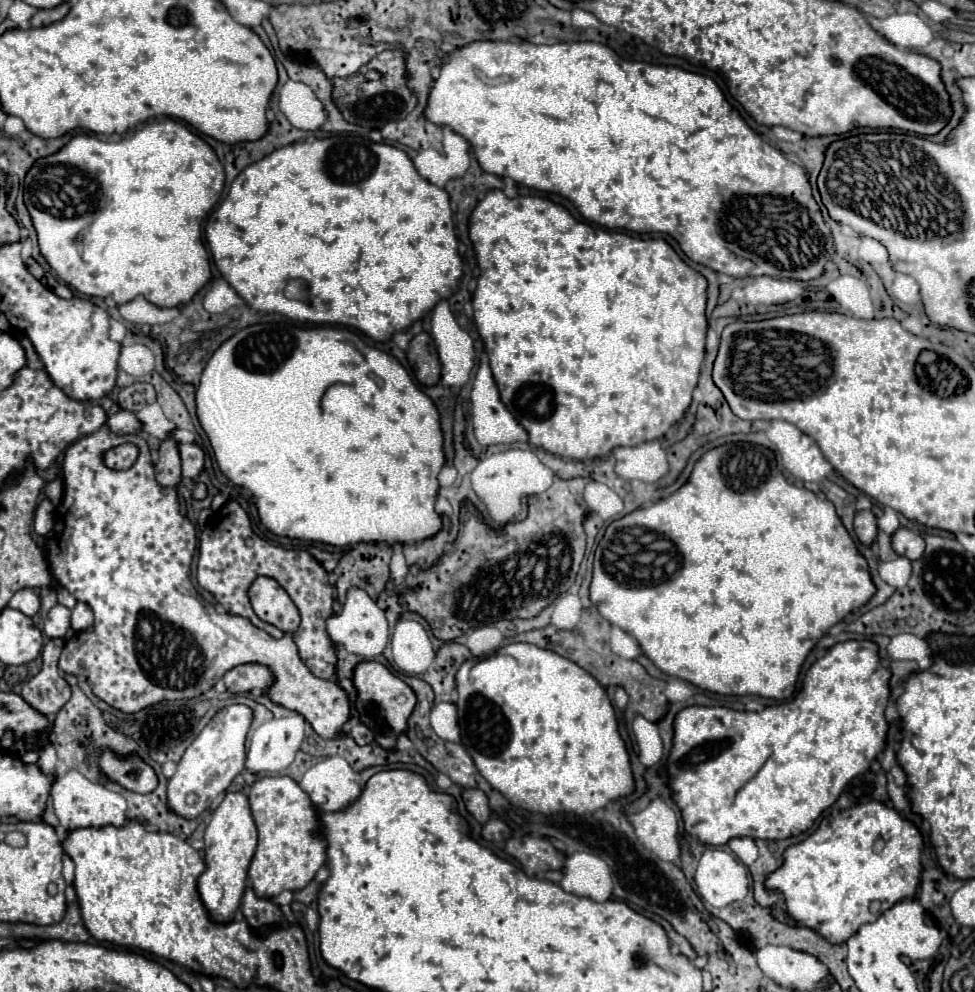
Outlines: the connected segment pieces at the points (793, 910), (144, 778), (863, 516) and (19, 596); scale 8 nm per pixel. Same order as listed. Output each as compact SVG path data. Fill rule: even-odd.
M880 801L856 805L844 809L844 813L826 817L816 833L806 841L792 845L784 851L784 865L766 879L766 887L780 891L786 899L788 913L816 933L822 933L830 943L848 941L864 923L872 923L876 915L870 913L870 903L880 901L882 909L890 909L902 899L914 899L920 887L922 875L922 835L918 827L904 819L894 807L886 807Z
M104 751L100 757L100 769L102 773L120 783L122 787L136 791L136 793L148 793L154 791L158 785L156 773L150 765L146 765L140 757L130 755L126 759L118 759L114 753Z
M864 509L864 511L858 511L856 517L854 517L854 531L858 535L858 539L866 545L872 545L872 541L876 539L876 533L878 533L878 527L876 527L876 517L870 509Z
M20 589L14 593L14 597L8 601L8 607L22 611L28 617L34 617L40 609L40 597L32 589Z

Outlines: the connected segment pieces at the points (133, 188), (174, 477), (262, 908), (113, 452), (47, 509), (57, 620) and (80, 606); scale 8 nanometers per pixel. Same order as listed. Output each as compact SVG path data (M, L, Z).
M177 120L146 122L136 135L120 139L79 133L58 153L32 165L24 189L42 255L58 278L82 295L110 297L116 305L142 295L156 307L184 307L212 277L200 227L222 195L224 167L204 139Z
M166 439L160 445L160 459L156 463L156 479L162 487L176 487L182 481L178 445L172 439Z
M248 887L244 891L242 913L244 913L246 921L250 923L250 927L254 927L254 929L258 929L262 925L278 925L278 923L282 923L280 907L276 903L272 903L270 899L256 897L252 887Z
M124 443L124 445L118 445L114 449L108 449L104 453L104 463L106 467L110 469L116 469L116 471L126 471L130 469L138 459L138 447L132 445L132 443Z
M44 499L38 509L36 509L36 517L34 517L34 531L38 535L46 535L48 531L54 529L54 521L52 521L52 511L54 511L54 505Z
M54 605L44 621L44 633L50 639L56 639L64 637L68 629L70 629L70 609L66 609L64 605Z
M76 603L76 607L72 609L72 629L74 631L84 631L92 623L94 623L92 609L86 603Z

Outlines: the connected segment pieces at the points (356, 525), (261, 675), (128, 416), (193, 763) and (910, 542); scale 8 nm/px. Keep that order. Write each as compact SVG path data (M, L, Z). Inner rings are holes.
M294 323L250 325L224 341L210 357L196 391L198 421L210 439L220 471L232 483L252 491L260 521L268 531L290 539L308 539L334 547L348 547L354 543L420 543L432 539L442 529L442 515L436 511L436 499L440 489L438 473L446 463L442 449L444 439L440 429L440 415L432 399L422 393L409 371L400 363L396 363L396 369L392 369L394 361L396 359L392 355L368 347L358 335L348 329L300 327Z
M250 663L230 669L222 677L222 681L230 693L238 695L238 693L250 693L252 689L268 689L272 685L272 675L268 669Z
M118 411L116 415L108 417L108 427L110 431L114 433L120 433L120 435L126 435L126 433L138 433L142 429L142 423L140 419L132 413L132 411Z
M230 705L220 709L210 723L200 731L196 741L186 749L182 759L178 761L178 769L168 781L168 807L172 813L194 819L202 811L206 811L222 793L228 791L234 777L242 773L246 759L246 733L252 723L252 711L246 705Z
M900 527L892 535L892 547L898 555L904 555L912 561L916 561L924 555L924 539L920 535L912 533L910 529L904 529L904 527Z

